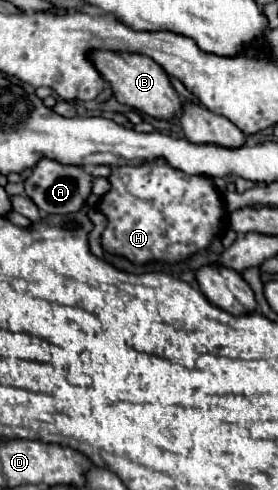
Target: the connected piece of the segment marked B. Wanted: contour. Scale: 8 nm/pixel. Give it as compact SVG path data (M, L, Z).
M97 51L91 55L91 61L99 69L99 73L105 77L105 81L113 87L113 93L119 103L139 109L141 113L155 119L173 119L177 117L179 107L183 107L183 99L171 85L169 75L153 59L145 55L137 55L137 53Z

